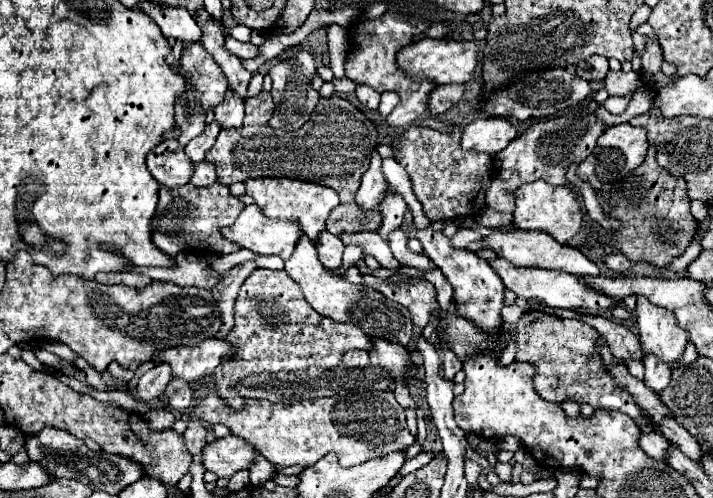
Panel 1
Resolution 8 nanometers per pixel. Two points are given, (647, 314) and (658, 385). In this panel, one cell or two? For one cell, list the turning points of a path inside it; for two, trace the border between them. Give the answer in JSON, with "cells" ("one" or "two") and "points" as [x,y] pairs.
{"cells":"two","points":[[643,357],[652,355],[655,356],[658,360],[661,360],[661,363],[666,363],[669,367],[673,367]]}

